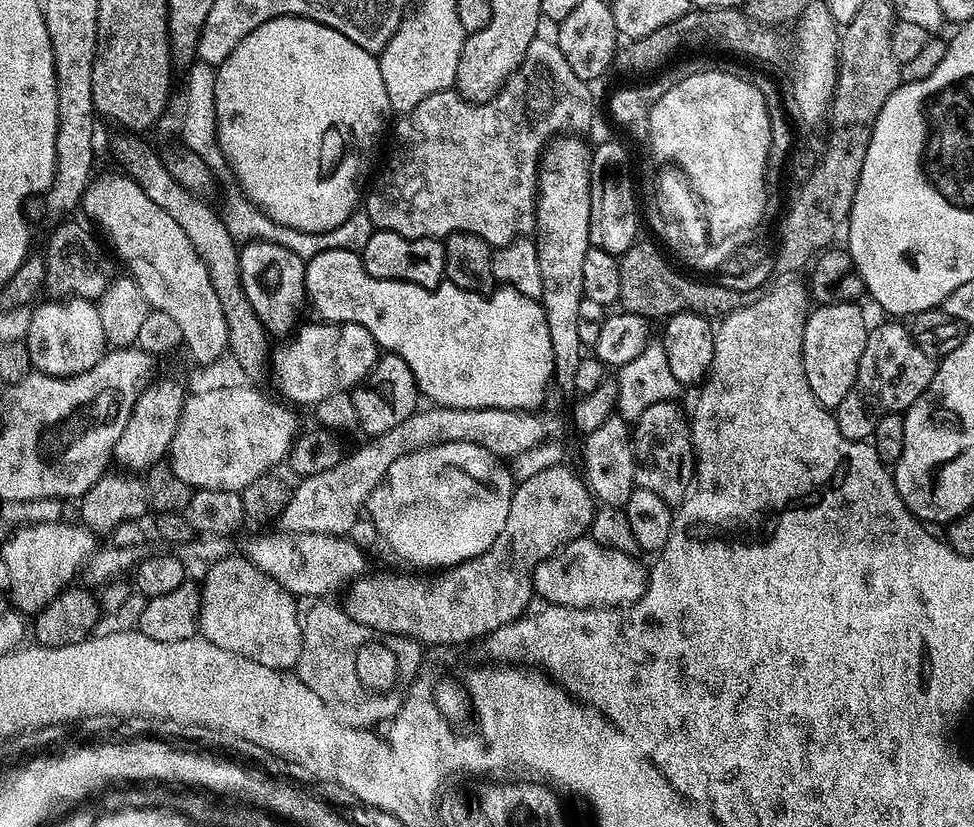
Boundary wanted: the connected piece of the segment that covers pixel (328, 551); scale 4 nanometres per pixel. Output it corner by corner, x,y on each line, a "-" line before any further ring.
275,531
248,537
241,551
252,564
278,581
292,595
325,597
328,592
344,582
357,579
365,571
365,553
347,537
316,531

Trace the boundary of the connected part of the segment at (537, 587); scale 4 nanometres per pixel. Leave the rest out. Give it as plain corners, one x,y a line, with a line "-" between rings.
590,538
571,540
537,566
532,586
535,595
539,599
541,596
545,605
557,604
567,608
631,606
643,598
648,588
649,569
643,568
638,561
636,556
622,554
622,550
598,546
598,542

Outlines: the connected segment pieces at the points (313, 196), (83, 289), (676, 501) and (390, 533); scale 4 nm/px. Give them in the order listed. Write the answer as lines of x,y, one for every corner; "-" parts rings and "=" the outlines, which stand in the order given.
279,16
273,20
262,22
238,46
234,46
231,54
216,68
216,81
214,82
214,110
216,111
216,138
217,145
223,156
226,168
236,175
240,188
246,199
256,208
260,208
265,215
274,222
294,230
308,232
326,232
334,230
350,218
352,212
357,211
362,204
360,185
364,178
360,172
371,168
372,162
368,156
376,152
380,144
380,132
388,124
388,116
393,115
390,98
386,98
386,82
382,82
382,70
379,59
373,53
362,50
346,34
338,34
338,30
330,30
330,26
322,26
313,20
301,16
=
76,218
65,219
68,220
65,224
60,224
53,230
52,237
48,240
48,249
43,249
45,266
43,287
46,290
48,288
49,297
52,298
75,298
96,302
113,282
113,257
106,251
103,243
100,245
96,241
95,231
92,233
86,225
72,219
=
658,402
638,417
631,429
632,453
636,456
636,487
645,488
658,498
678,506
688,495
694,479
696,453
692,446
690,420
675,408
675,403
=
458,440
456,442
446,442
444,444
430,444
422,448
415,448
412,452
399,456
394,464
390,466
388,472
384,473
381,482
376,489
368,495
366,501
366,516
374,522
378,530
380,540
388,543
388,548
396,556
401,556
405,560
405,565
416,570
443,570
454,567
456,564
466,562
494,546
494,538
502,534
502,526
506,526
506,514
510,510
510,498
514,487
513,475
509,465
499,456
495,456
489,448
483,448
477,444

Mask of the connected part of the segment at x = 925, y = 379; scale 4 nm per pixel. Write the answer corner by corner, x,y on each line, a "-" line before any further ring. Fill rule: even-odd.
885,319
885,324
869,327
866,338
866,350
862,350
862,362
858,362
858,378
856,388
834,410
838,430
848,440
868,440
876,423
886,414
899,412
901,414
911,408
936,373
937,361
927,356
916,345
912,333
903,323
895,319
-
864,388
864,392
860,392

